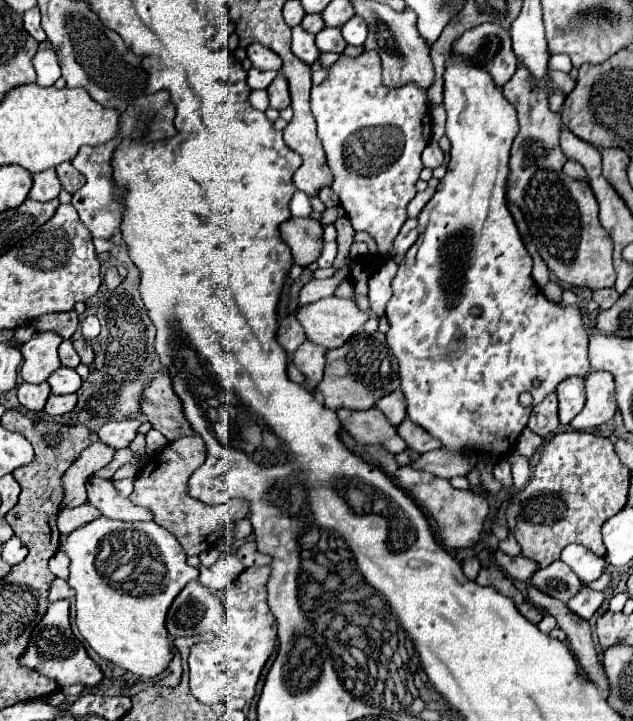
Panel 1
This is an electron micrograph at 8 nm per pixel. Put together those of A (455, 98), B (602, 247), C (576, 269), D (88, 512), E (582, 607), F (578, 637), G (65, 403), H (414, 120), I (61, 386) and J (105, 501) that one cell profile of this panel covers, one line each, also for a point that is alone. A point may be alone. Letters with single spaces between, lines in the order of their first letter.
A
B C
D
E
F
G
H
I
J

